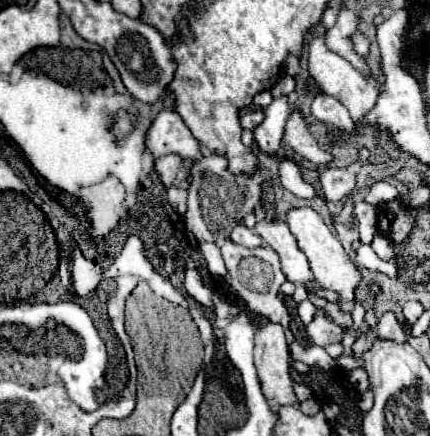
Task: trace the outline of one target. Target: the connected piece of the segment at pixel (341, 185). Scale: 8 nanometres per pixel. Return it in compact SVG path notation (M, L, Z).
M359 157L355 163L351 163L349 167L343 167L343 169L325 167L319 173L319 181L321 181L321 189L325 193L325 199L327 201L341 201L349 193L353 193L353 189L355 189L355 175L357 175L357 171L361 169L361 165L367 159L369 157Z

